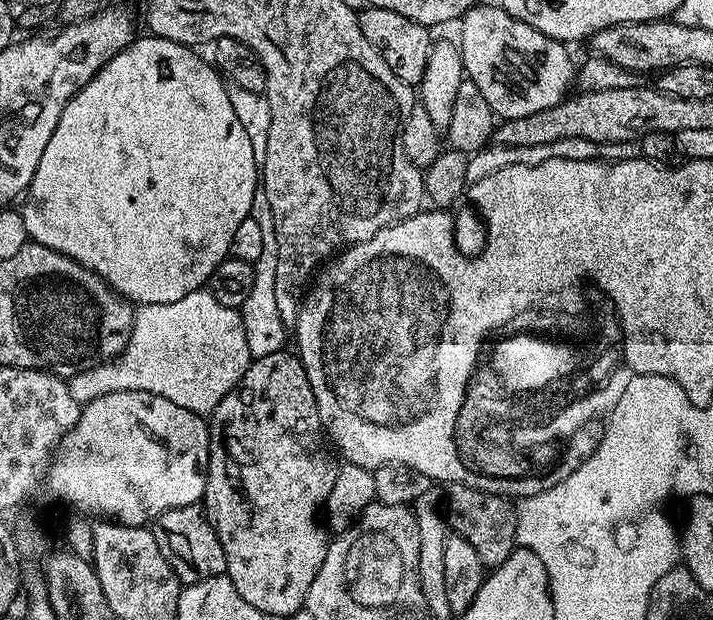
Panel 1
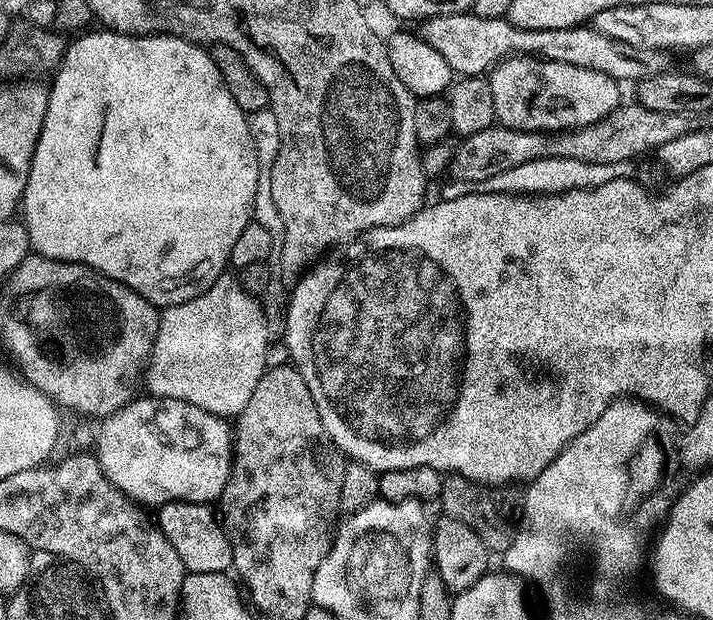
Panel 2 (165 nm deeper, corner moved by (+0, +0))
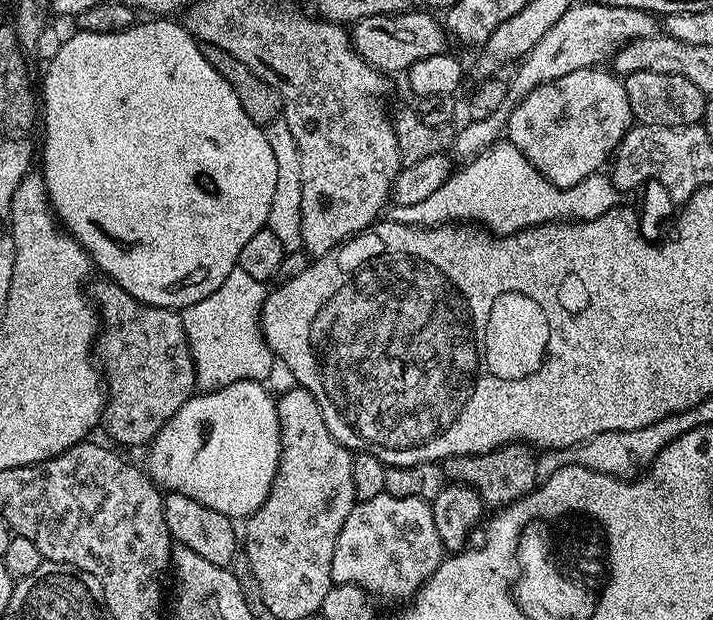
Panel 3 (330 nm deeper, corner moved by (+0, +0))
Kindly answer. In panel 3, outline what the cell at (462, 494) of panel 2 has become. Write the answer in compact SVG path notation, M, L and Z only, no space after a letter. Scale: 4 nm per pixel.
M518 443L505 444L502 448L483 452L477 456L451 456L443 461L442 467L449 481L469 484L480 495L480 501L485 509L499 510L527 496L537 487L536 462L537 457L533 449Z

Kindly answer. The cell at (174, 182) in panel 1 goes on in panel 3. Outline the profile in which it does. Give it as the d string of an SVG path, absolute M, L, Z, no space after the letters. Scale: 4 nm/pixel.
M148 18L145 20L148 20L145 24L137 22L132 27L114 34L73 31L73 36L69 35L65 39L62 50L58 50L58 54L54 54L54 58L47 61L46 68L48 68L48 73L44 76L44 92L42 88L42 124L44 120L44 168L42 167L42 175L44 177L44 185L48 191L49 205L57 221L62 225L63 231L71 236L73 240L77 240L87 250L93 265L99 271L101 268L104 271L101 273L107 279L112 280L118 286L122 286L122 290L126 290L126 294L138 298L138 302L149 304L155 308L183 310L194 303L202 302L204 298L218 290L222 282L225 282L227 275L238 267L242 246L246 246L246 242L250 242L250 238L254 238L254 234L258 234L258 230L262 230L267 225L268 215L270 214L270 202L274 202L274 186L278 186L278 165L274 163L274 153L270 150L270 142L266 142L264 128L259 124L250 122L250 117L247 116L246 110L242 110L242 102L238 102L238 94L234 94L230 82L226 82L226 78L222 78L222 74L218 74L218 70L214 70L214 66L210 66L210 62L206 62L196 37L191 36L185 30L183 23L176 21L175 24L175 19Z

